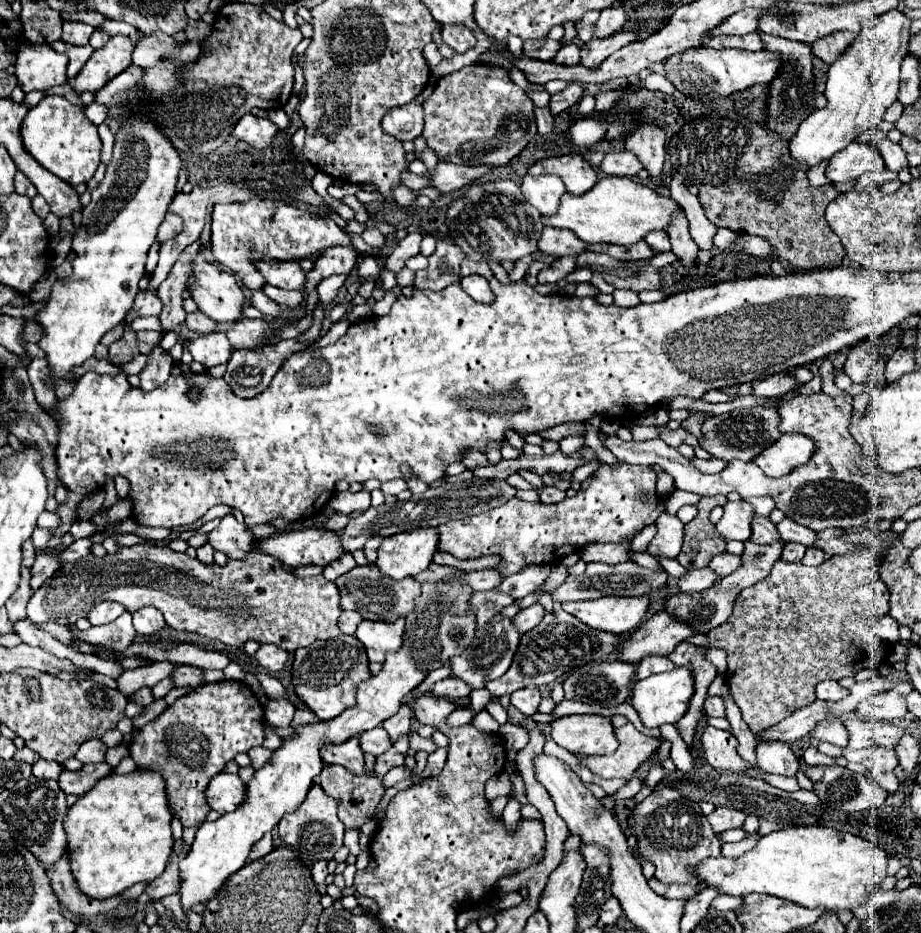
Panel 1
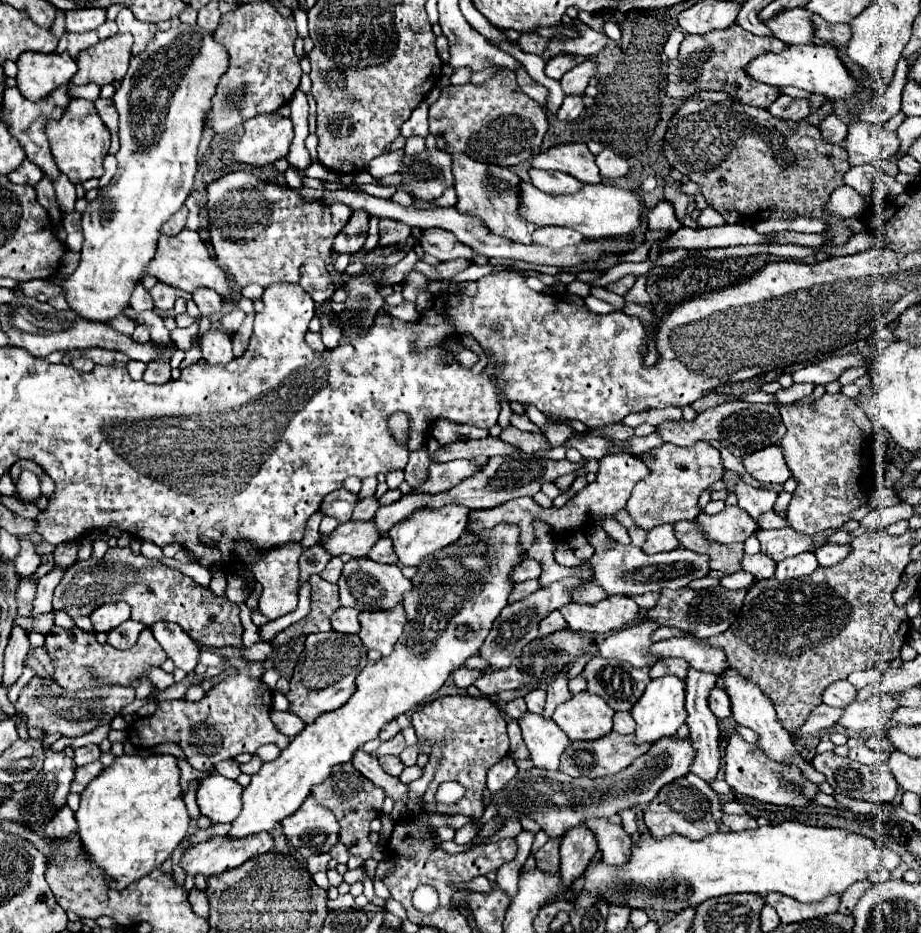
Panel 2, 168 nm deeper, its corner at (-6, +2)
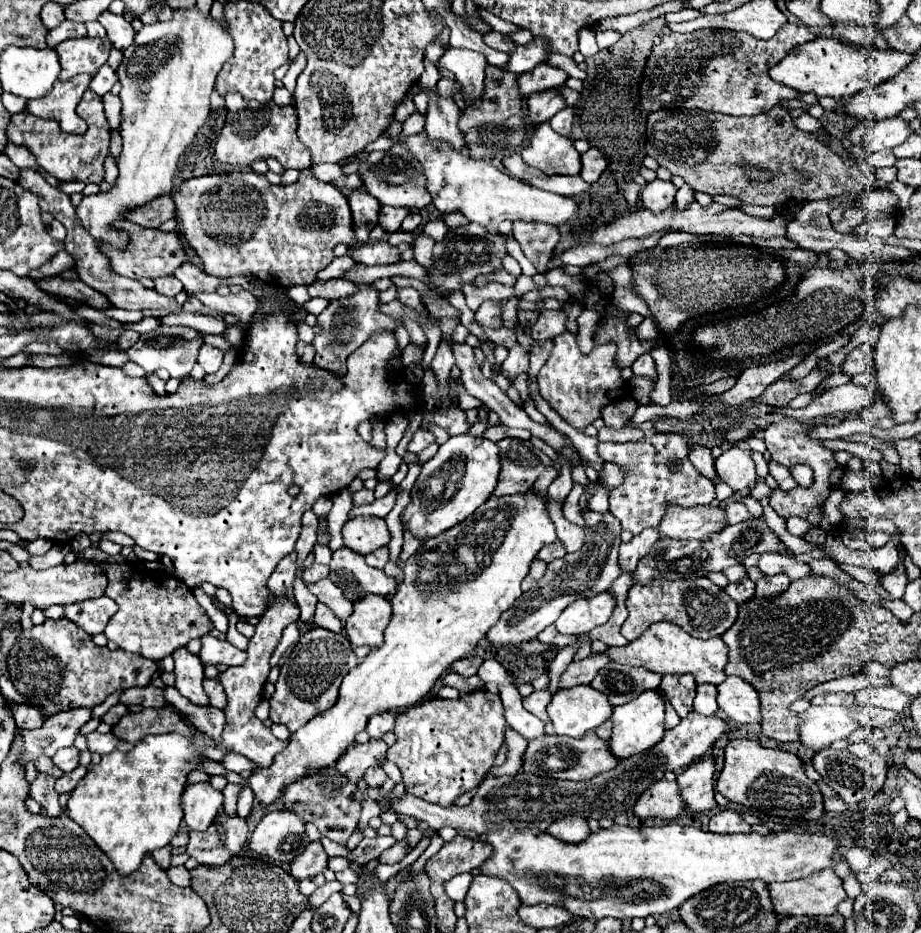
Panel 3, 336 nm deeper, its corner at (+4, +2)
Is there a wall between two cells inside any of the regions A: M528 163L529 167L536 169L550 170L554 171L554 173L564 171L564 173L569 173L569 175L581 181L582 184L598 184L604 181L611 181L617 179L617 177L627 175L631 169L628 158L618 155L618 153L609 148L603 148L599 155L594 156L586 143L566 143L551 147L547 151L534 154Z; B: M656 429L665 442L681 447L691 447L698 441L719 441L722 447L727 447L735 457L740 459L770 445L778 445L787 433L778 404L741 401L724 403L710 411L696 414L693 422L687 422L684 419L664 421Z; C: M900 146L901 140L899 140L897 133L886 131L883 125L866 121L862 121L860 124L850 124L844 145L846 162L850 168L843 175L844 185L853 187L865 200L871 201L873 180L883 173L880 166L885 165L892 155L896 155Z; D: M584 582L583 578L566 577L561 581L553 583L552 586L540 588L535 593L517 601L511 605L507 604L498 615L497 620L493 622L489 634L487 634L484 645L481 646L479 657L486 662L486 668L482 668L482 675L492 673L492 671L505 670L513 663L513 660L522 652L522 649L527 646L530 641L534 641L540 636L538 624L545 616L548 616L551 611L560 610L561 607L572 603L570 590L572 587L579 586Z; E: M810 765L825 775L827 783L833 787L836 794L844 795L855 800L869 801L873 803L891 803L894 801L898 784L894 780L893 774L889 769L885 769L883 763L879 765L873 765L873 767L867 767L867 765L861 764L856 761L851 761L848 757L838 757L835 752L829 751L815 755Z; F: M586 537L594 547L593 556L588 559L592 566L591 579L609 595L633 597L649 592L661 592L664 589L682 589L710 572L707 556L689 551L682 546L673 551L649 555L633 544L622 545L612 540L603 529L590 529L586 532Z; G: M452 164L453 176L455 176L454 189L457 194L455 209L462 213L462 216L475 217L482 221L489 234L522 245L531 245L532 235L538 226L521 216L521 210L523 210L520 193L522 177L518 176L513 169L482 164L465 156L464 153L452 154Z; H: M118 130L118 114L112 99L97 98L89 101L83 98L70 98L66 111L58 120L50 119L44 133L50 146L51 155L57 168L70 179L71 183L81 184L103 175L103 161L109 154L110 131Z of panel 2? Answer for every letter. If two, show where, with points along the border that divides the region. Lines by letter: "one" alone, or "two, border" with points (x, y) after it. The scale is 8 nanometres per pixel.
A: two, border (596, 156), (597, 168), (605, 180)
B: one
C: two, border (850, 167), (867, 162), (879, 167)
D: one
E: one
F: one
G: one
H: two, border (93, 102), (92, 105), (96, 113), (110, 130)

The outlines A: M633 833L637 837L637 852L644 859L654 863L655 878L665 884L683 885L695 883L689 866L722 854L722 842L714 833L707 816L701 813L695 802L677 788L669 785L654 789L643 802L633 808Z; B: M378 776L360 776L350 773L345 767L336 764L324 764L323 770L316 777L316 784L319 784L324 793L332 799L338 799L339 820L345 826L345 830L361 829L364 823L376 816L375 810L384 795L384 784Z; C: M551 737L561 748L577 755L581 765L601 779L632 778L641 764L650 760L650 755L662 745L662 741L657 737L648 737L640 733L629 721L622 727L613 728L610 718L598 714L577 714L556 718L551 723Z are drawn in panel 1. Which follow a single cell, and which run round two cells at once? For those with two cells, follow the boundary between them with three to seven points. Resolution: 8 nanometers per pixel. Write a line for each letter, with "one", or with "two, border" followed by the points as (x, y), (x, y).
A: one
B: one
C: two, border (614, 728), (614, 736), (618, 744), (612, 753), (602, 755), (579, 754), (577, 756)

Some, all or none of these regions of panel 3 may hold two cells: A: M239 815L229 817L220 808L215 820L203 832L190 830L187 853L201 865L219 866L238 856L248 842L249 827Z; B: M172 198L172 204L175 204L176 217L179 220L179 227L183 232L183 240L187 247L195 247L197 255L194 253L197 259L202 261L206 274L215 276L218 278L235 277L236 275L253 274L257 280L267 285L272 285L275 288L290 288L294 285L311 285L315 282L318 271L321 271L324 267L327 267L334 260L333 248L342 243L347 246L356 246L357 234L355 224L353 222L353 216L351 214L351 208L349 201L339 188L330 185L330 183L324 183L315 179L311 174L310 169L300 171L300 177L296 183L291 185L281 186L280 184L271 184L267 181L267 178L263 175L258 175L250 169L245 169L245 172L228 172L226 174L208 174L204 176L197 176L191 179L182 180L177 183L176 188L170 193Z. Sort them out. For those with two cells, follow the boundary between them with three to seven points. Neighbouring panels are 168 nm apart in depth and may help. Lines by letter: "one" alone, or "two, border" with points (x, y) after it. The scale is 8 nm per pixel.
A: one
B: one

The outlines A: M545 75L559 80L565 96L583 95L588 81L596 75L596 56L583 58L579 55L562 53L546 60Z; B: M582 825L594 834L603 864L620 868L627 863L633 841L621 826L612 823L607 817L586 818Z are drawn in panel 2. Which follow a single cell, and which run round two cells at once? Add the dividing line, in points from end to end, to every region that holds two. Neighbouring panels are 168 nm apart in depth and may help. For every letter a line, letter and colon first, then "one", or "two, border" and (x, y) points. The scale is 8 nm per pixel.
A: two, border (583, 59), (568, 70), (560, 80)
B: one

